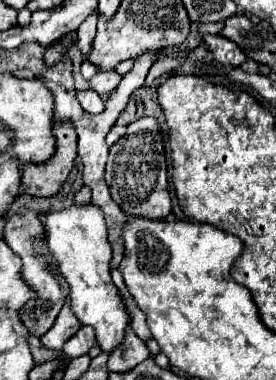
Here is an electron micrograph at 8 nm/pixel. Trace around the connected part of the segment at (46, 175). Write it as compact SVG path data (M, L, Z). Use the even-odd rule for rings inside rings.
M55 122L53 132L57 136L57 152L53 154L53 158L47 164L25 164L21 170L21 184L25 188L25 194L55 196L63 188L75 164L77 158L75 128L69 122L65 124Z

